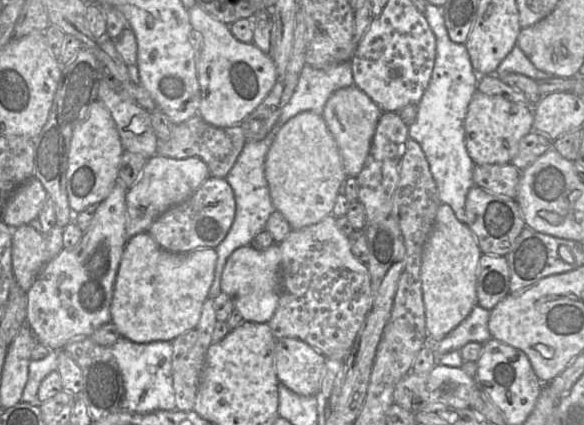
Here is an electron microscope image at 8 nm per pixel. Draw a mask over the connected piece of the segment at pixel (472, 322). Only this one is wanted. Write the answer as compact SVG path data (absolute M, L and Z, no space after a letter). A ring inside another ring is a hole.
M477 304L467 318L441 340L429 340L426 345L433 351L436 364L440 364L443 355L459 351L469 342L487 342L492 337L488 328L489 317L490 311Z

